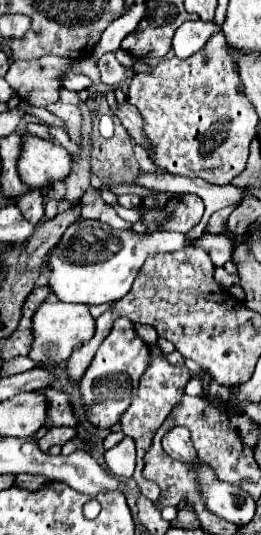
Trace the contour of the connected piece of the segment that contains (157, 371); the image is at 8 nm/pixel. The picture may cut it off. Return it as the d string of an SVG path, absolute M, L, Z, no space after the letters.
M155 343L151 347L151 365L145 369L145 373L143 373L143 377L139 381L139 393L137 393L135 401L129 405L129 409L123 413L123 417L119 421L123 425L123 433L135 439L135 445L137 445L137 467L135 467L133 477L135 477L141 493L147 499L151 499L151 501L155 501L155 497L159 497L159 487L153 485L153 481L147 481L143 477L143 457L145 457L147 449L151 447L151 437L157 433L157 429L161 427L165 417L171 413L171 409L181 401L183 387L187 385L187 381L191 378L192 374L189 373L189 369L185 365L169 365L167 359L165 359L165 353Z

